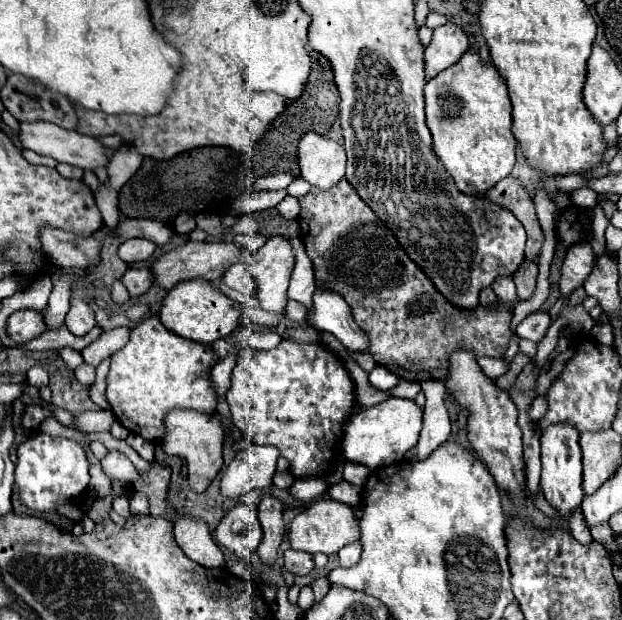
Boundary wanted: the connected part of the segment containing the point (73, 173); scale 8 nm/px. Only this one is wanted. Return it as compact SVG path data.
M58 165L56 167L56 171L62 175L62 177L66 177L66 179L82 179L82 175L84 175L84 171L80 169L80 167L70 167L70 165Z

